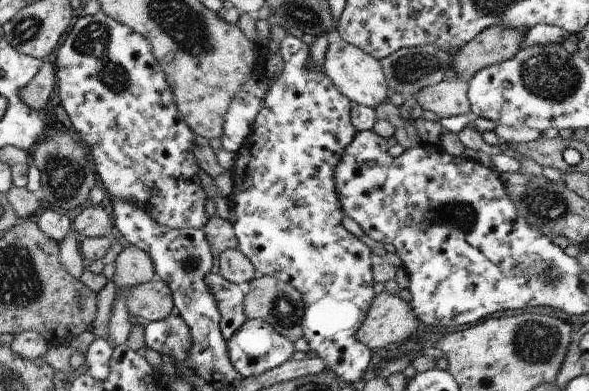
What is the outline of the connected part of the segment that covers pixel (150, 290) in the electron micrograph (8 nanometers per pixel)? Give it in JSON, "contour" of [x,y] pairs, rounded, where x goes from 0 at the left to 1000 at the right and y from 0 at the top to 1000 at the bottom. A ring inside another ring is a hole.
{"contour":[[[268,711],[226,731],[216,747],[214,783],[222,808],[236,808],[246,816],[248,826],[282,813],[297,798],[289,731]]]}

